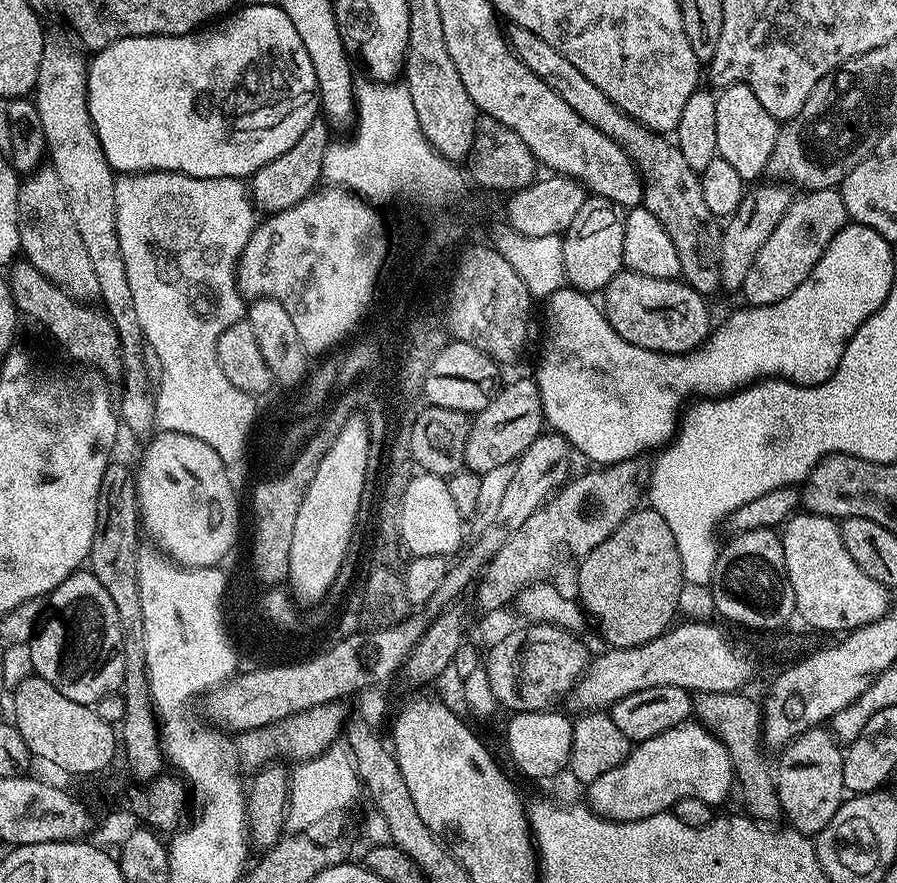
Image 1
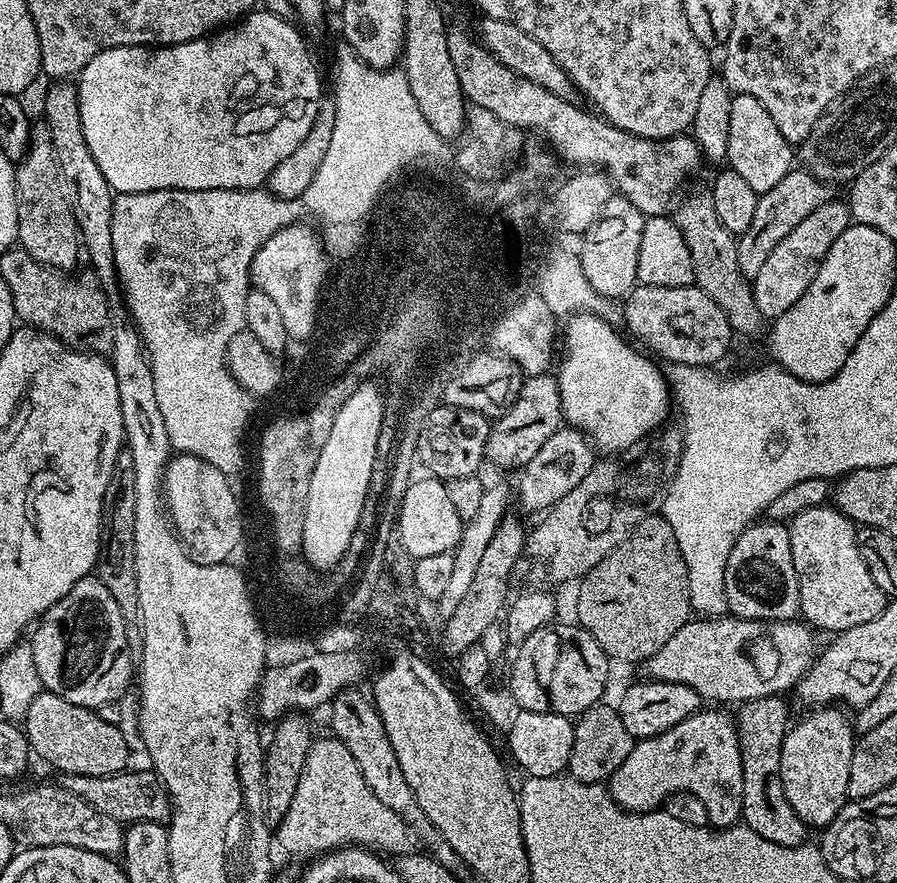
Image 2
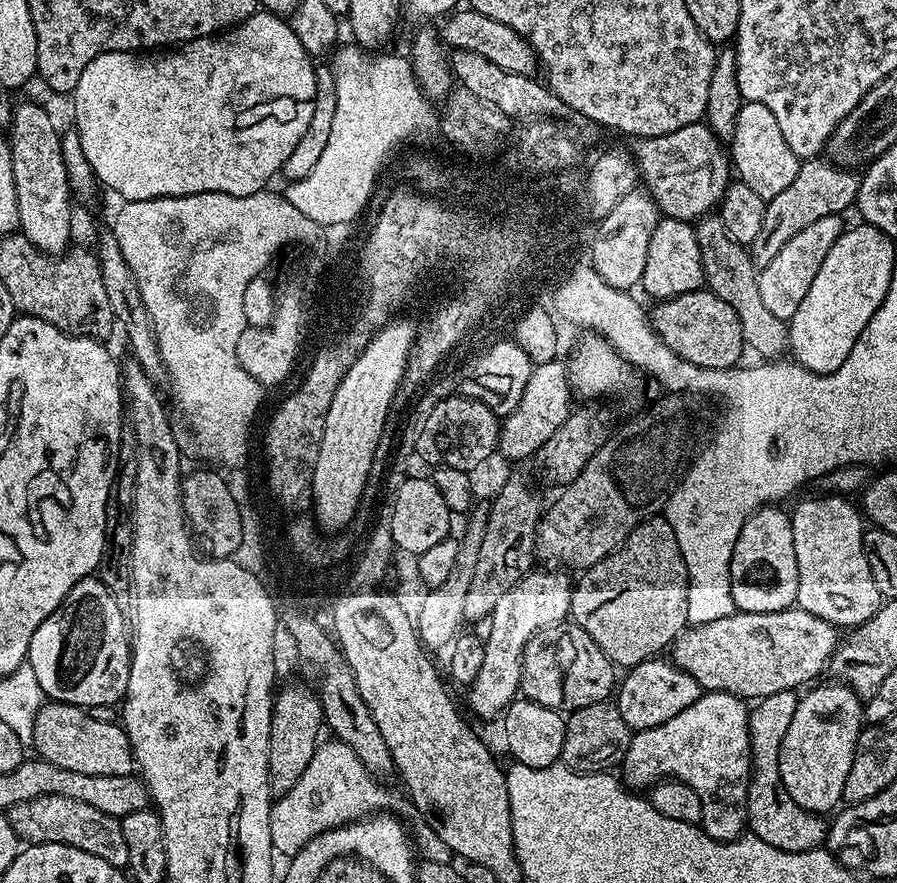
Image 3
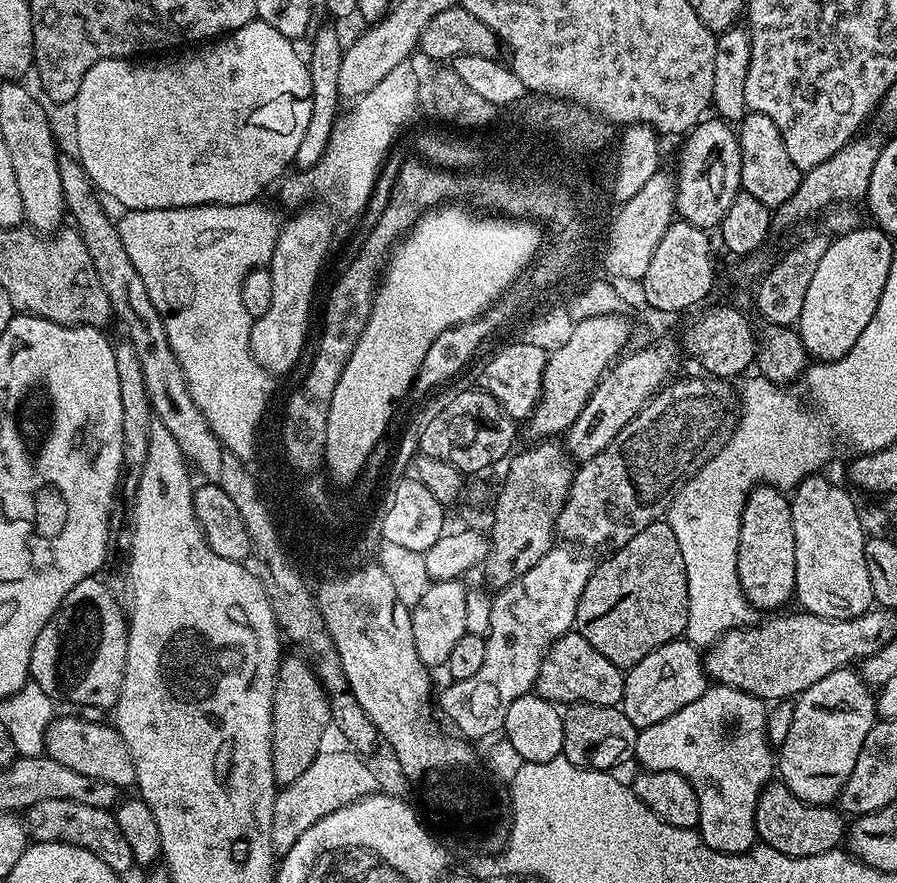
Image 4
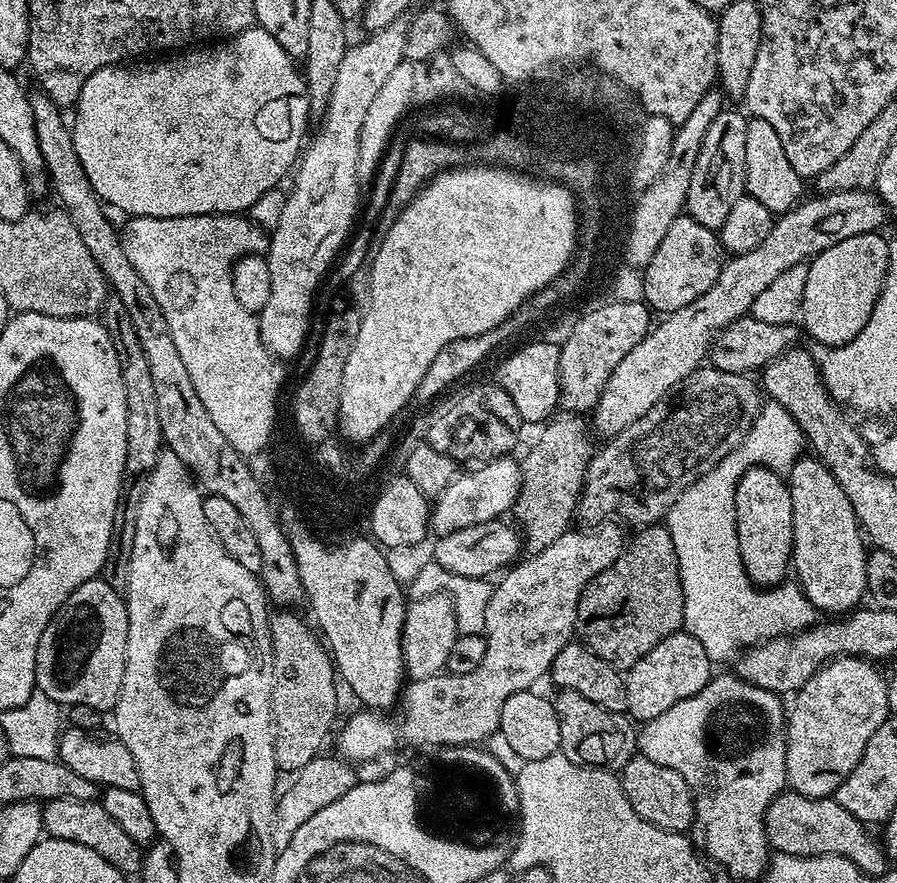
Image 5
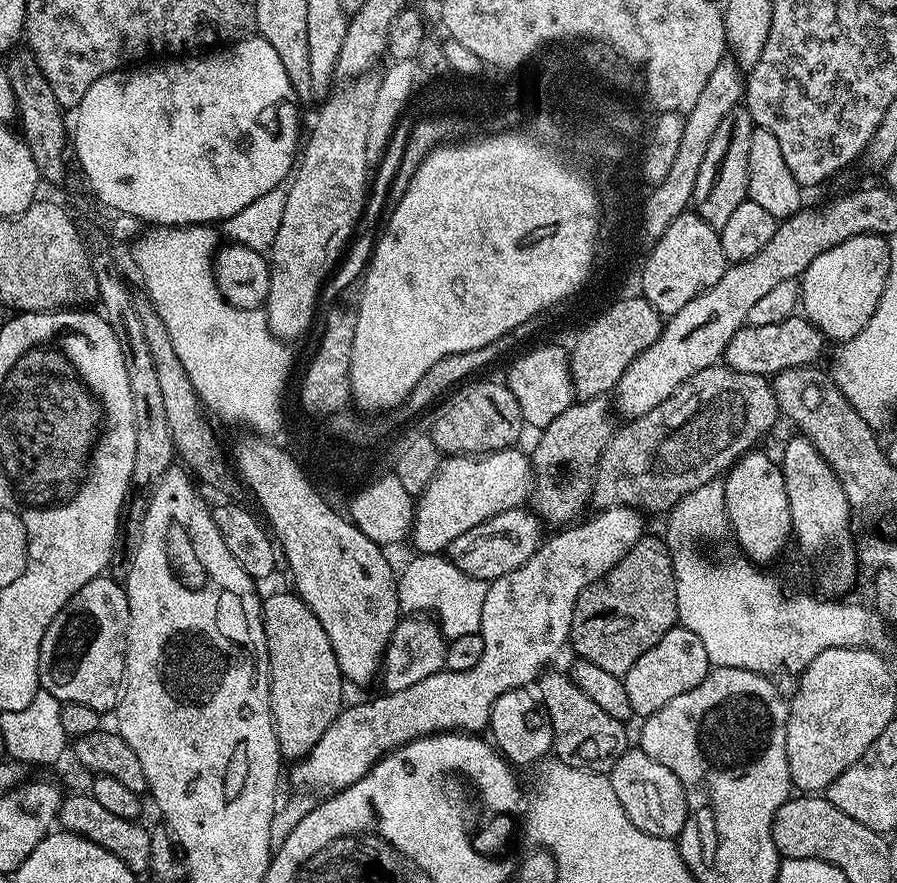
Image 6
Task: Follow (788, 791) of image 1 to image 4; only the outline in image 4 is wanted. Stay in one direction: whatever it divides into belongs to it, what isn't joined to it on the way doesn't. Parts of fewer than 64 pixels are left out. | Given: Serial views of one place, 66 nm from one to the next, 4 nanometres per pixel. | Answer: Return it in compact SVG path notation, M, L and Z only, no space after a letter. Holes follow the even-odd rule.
M841 666L795 697L796 709L790 730L778 746L780 776L784 779L783 787L787 791L808 804L825 806L831 805L839 797L840 791L846 786L846 778L850 778L850 770L854 770L854 762L858 762L858 750L862 750L866 734L870 734L872 725L878 719L878 704L872 701L872 692L873 689L865 684L857 671L852 669L851 672L848 666Z

